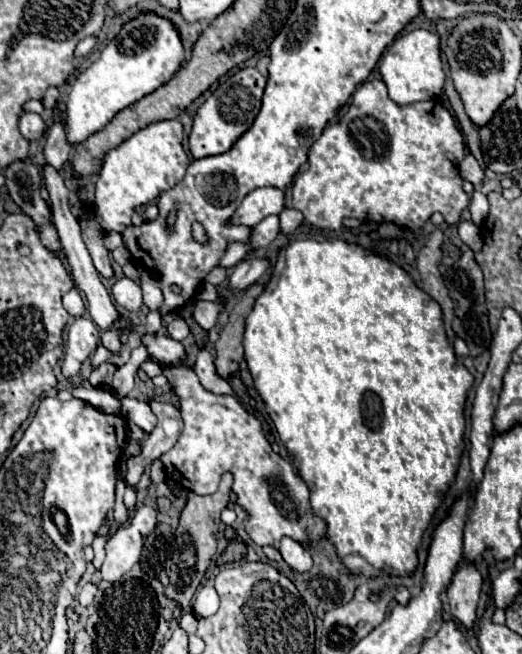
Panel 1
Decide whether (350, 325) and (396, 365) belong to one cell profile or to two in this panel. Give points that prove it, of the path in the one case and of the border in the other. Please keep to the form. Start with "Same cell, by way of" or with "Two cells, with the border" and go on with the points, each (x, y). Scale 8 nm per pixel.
Same cell, by way of (358, 350), (384, 360), (392, 366)

